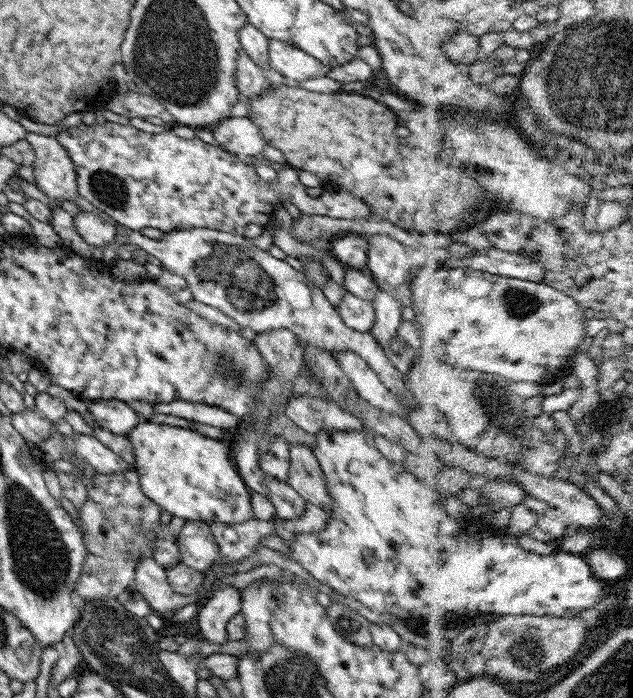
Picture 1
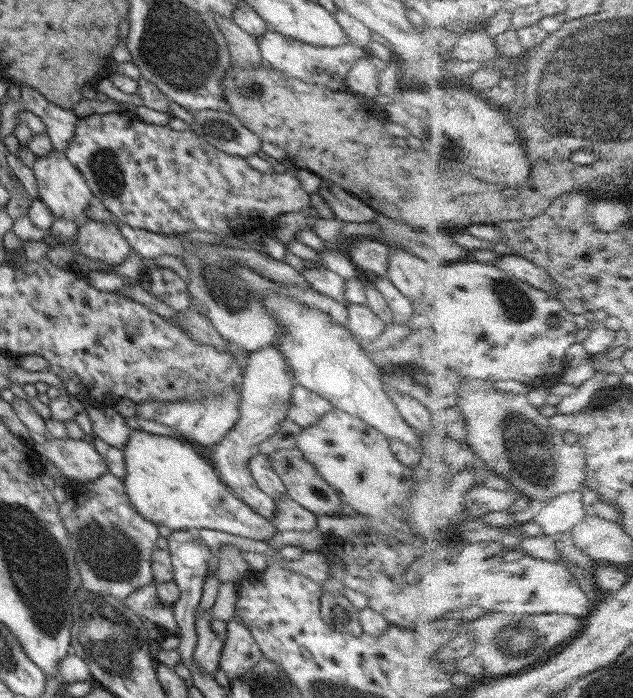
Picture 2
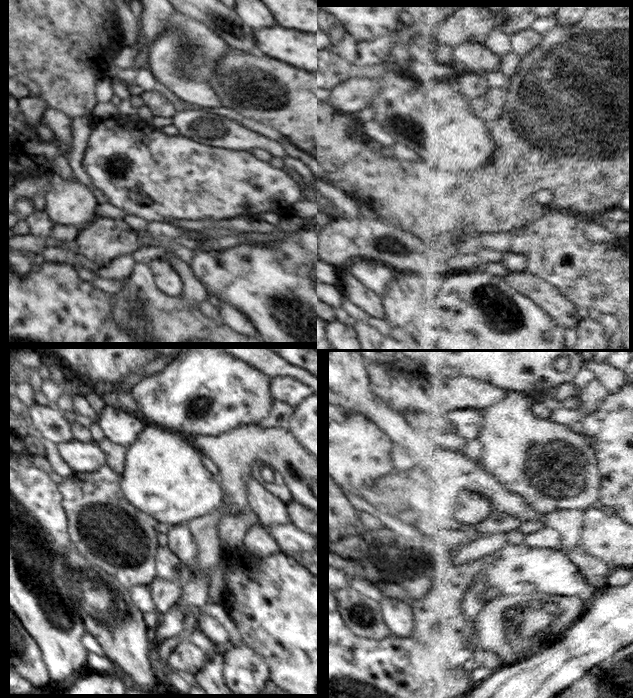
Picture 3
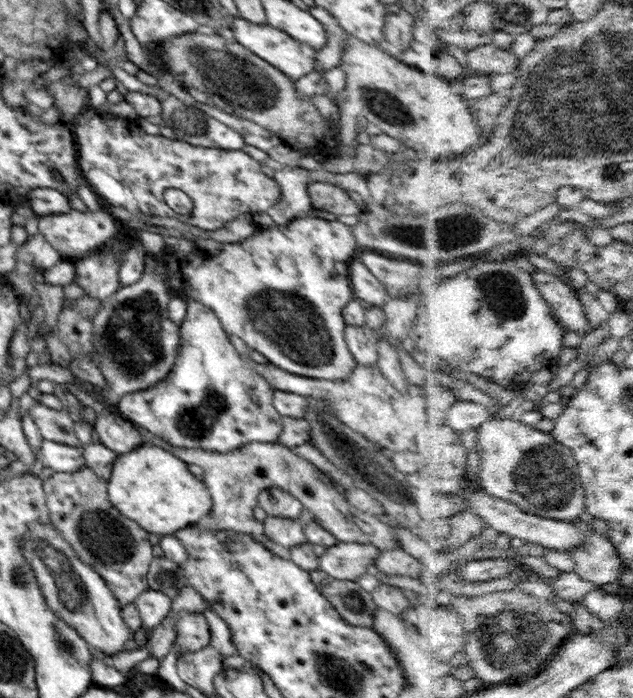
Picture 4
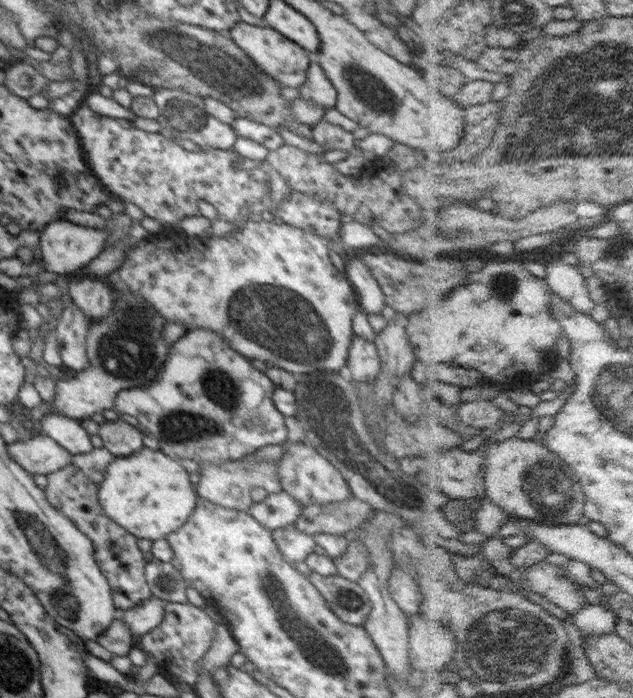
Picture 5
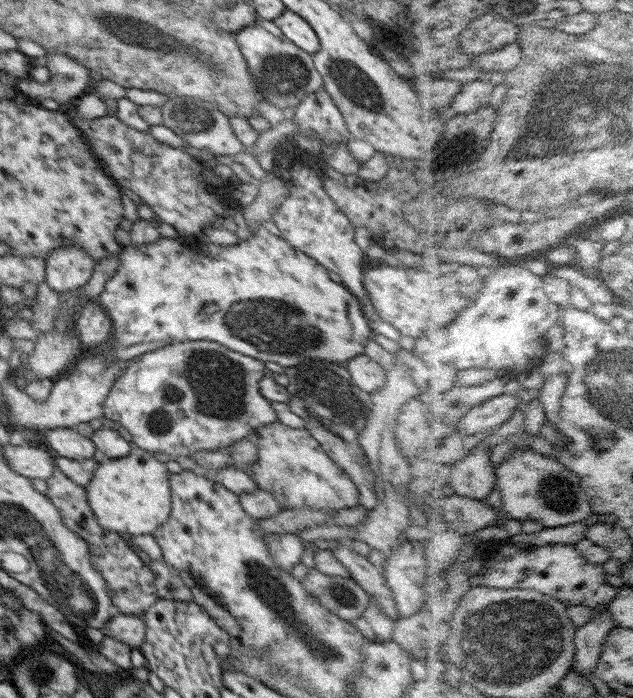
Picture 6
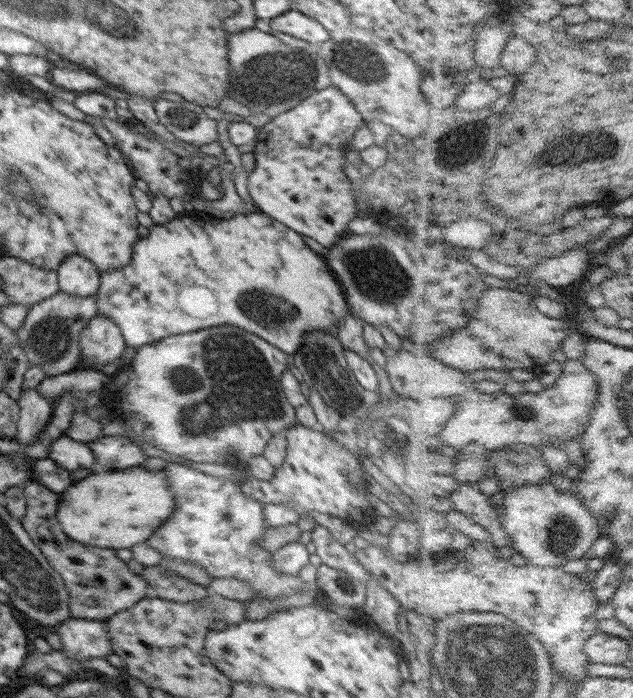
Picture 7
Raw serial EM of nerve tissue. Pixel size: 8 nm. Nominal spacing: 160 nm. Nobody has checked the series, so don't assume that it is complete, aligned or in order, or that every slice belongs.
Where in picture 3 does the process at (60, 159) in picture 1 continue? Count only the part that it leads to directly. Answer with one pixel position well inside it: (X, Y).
(69, 204)

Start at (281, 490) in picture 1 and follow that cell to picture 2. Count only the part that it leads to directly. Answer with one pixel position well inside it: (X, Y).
(288, 516)

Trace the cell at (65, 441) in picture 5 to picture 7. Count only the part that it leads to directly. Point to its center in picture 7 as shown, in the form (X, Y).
(73, 455)

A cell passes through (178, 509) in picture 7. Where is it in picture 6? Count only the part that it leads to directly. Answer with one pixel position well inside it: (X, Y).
(207, 532)

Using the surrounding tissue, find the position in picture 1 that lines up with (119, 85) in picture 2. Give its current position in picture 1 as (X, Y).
(115, 97)

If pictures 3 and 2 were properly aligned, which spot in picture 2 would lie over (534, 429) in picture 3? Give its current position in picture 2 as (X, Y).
(525, 422)

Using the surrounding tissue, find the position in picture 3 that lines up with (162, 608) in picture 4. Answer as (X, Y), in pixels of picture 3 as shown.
(167, 602)

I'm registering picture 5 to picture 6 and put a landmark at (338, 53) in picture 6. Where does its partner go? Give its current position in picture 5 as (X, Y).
(339, 47)

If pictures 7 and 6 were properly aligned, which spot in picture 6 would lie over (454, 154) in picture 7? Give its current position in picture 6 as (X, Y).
(452, 166)

